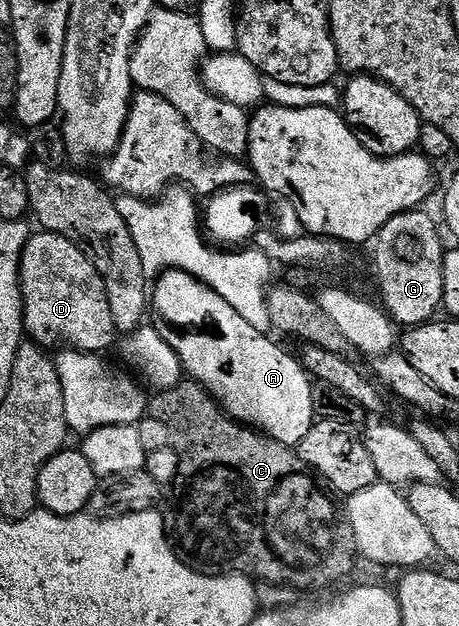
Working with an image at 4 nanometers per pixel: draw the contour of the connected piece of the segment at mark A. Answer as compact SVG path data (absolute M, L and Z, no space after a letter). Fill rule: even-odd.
M166 270L155 279L150 290L150 306L154 311L156 331L174 348L183 373L195 380L220 403L229 418L269 434L274 440L293 448L299 447L300 441L310 432L316 418L314 400L312 399L313 379L307 370L292 358L276 342L268 339L269 335L256 331L218 292L214 292L205 282L200 282L184 270Z

